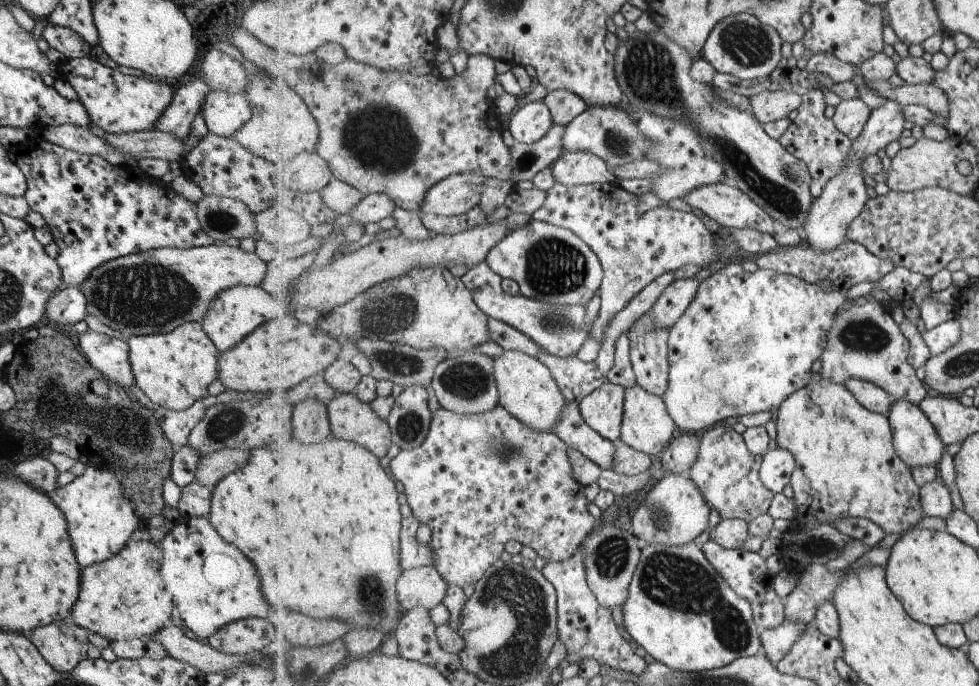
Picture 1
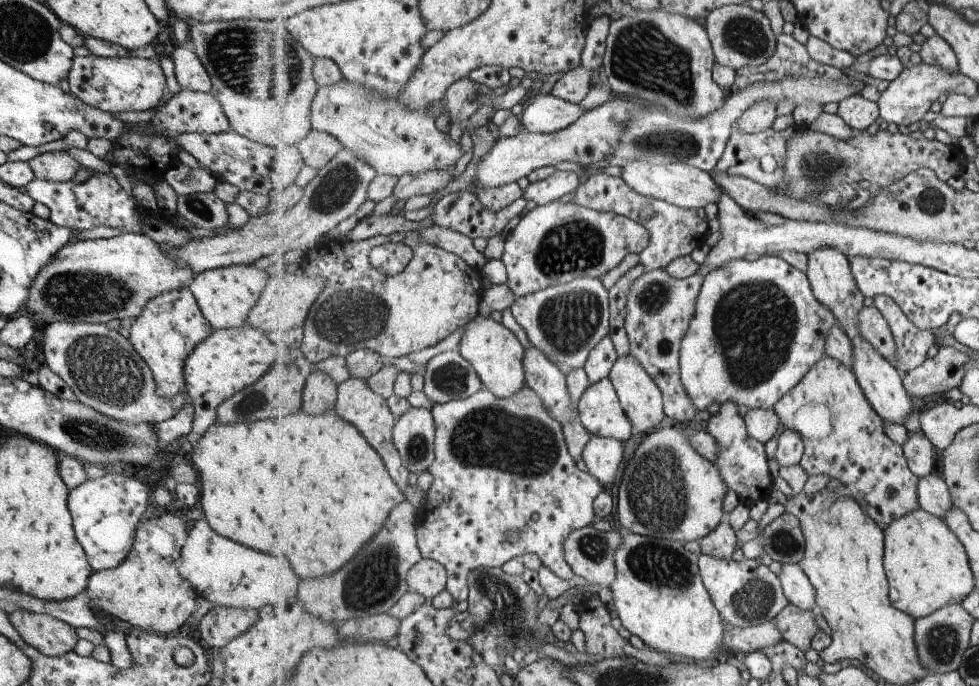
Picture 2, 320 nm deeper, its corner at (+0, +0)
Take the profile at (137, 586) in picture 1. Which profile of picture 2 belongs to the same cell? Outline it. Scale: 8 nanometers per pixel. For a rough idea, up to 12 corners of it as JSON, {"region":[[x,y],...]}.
{"region":[[141,520],[115,568],[93,571],[93,610],[177,633],[198,608],[177,574],[185,524]]}

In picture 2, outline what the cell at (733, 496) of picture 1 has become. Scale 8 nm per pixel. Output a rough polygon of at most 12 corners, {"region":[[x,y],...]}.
{"region":[[735,402],[710,416],[725,484],[752,507],[771,496],[765,444]]}

